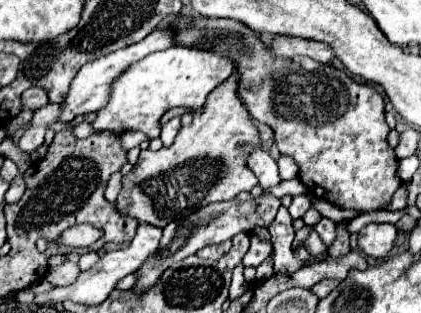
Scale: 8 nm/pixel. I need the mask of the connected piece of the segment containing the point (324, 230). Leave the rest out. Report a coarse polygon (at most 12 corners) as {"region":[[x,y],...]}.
{"region":[[328,218],[314,226],[326,246],[336,238],[336,224]]}

